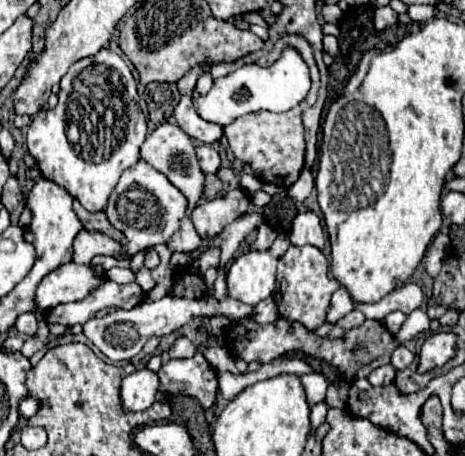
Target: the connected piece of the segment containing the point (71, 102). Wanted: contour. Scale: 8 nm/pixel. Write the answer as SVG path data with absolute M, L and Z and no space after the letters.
M102 48L98 54L74 62L60 80L58 104L52 110L40 110L26 132L28 152L36 160L44 178L62 186L72 198L76 198L86 210L98 212L108 204L108 196L114 190L120 174L134 166L140 156L140 146L146 138L146 116L138 106L136 80L126 62L112 50Z

